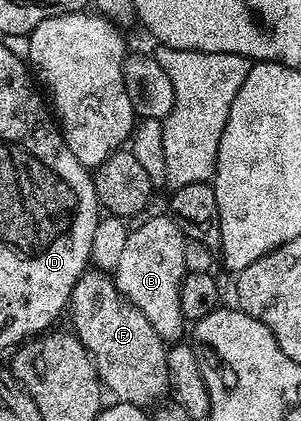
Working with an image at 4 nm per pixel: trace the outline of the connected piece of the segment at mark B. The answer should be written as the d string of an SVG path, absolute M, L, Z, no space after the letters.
M151 216L144 224L134 225L121 253L121 262L116 266L113 279L119 293L130 304L137 306L145 318L157 330L165 342L179 342L184 339L185 321L181 310L179 287L188 273L185 266L185 237L174 219L167 216Z

